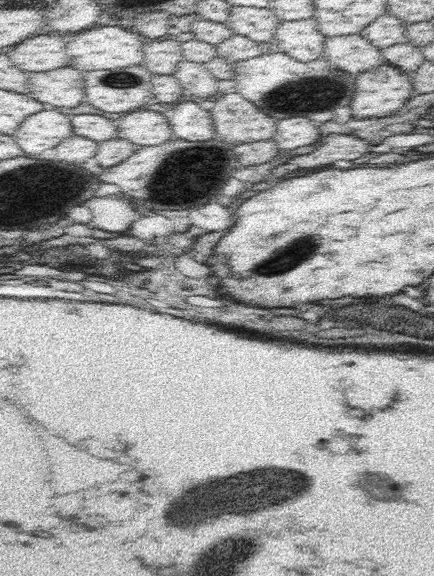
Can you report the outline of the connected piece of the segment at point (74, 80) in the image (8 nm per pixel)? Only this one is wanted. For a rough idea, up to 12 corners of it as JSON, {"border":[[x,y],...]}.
{"border":[[79,70],[29,72],[27,94],[46,107],[79,106]]}

